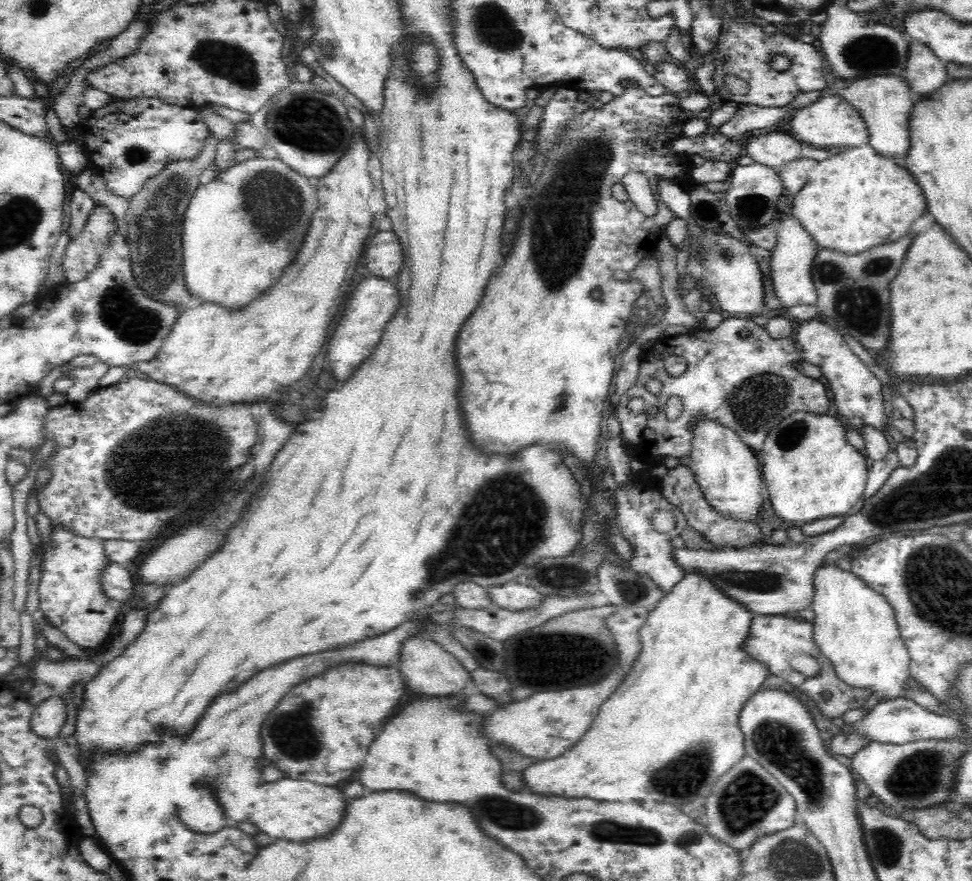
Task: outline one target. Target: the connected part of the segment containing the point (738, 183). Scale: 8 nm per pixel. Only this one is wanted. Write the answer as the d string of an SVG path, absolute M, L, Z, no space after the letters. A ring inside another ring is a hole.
M756 162L744 166L735 164L730 172L730 178L726 181L729 187L722 194L723 204L742 232L773 224L780 216L778 200L785 192L785 188L777 168Z

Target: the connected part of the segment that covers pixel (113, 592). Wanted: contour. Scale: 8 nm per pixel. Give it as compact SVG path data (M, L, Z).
M110 562L100 576L100 583L104 593L110 599L125 602L134 598L134 588L136 588L136 578L126 567Z

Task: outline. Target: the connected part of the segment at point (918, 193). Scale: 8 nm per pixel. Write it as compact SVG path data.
M869 142L864 146L837 146L837 148L840 148L841 152L818 161L816 168L813 168L806 177L804 188L794 194L792 217L802 223L814 237L814 241L818 242L818 246L834 248L846 255L864 252L878 244L894 242L900 236L908 234L910 226L928 210L921 186L916 184L916 180L908 174L906 168L902 168L905 159L872 152Z

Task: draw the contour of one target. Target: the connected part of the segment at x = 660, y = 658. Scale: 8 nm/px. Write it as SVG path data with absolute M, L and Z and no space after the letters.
M688 573L682 577L674 588L664 595L664 598L657 602L656 608L653 608L648 615L644 627L640 628L640 643L642 650L636 662L632 664L632 670L626 674L624 682L620 684L606 700L602 703L592 726L588 732L576 743L565 750L556 758L538 762L530 768L526 768L522 774L524 786L530 793L540 793L542 795L560 795L564 797L588 797L600 801L634 801L647 799L670 803L681 807L694 802L696 798L706 798L716 784L716 780L723 774L726 774L741 758L744 758L746 749L744 748L744 733L738 726L738 716L740 710L744 708L744 703L756 692L762 689L762 682L768 678L770 669L764 662L760 662L748 655L744 651L744 642L746 637L751 634L751 622L754 619L754 613L740 601L730 599L726 593L722 593L708 577L700 573Z

